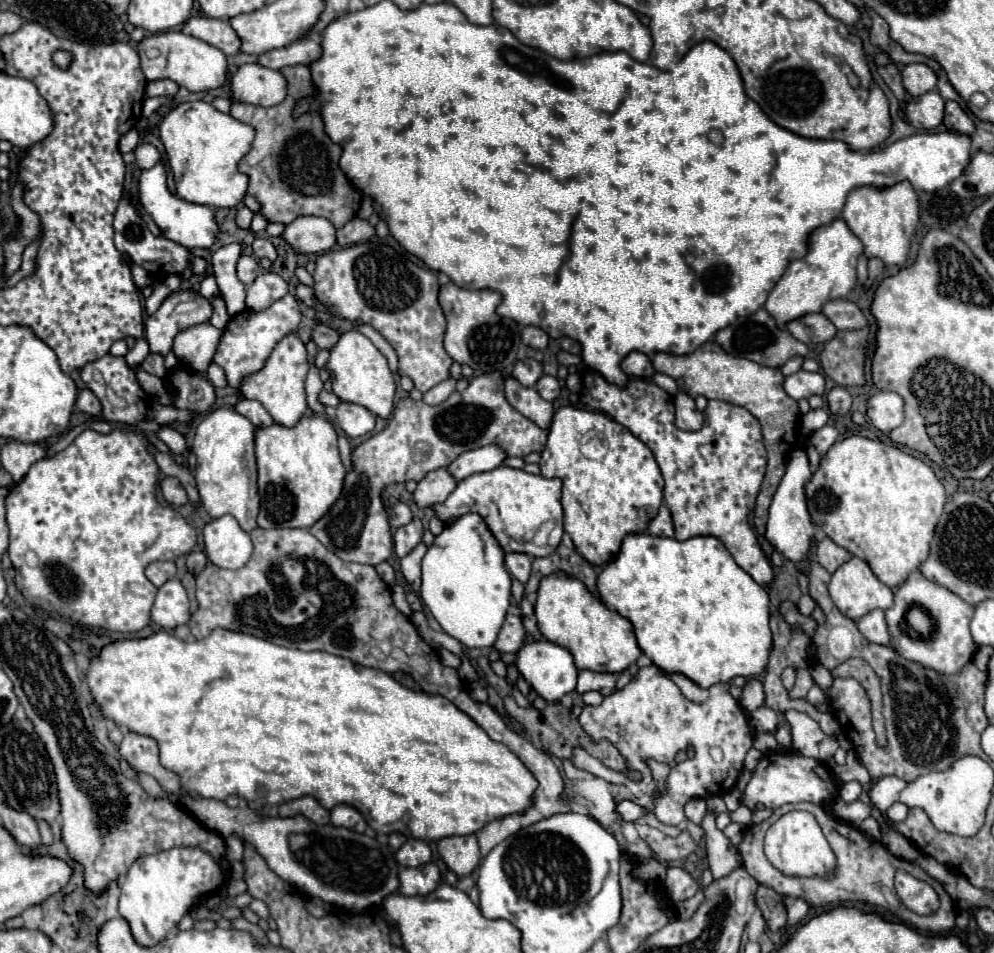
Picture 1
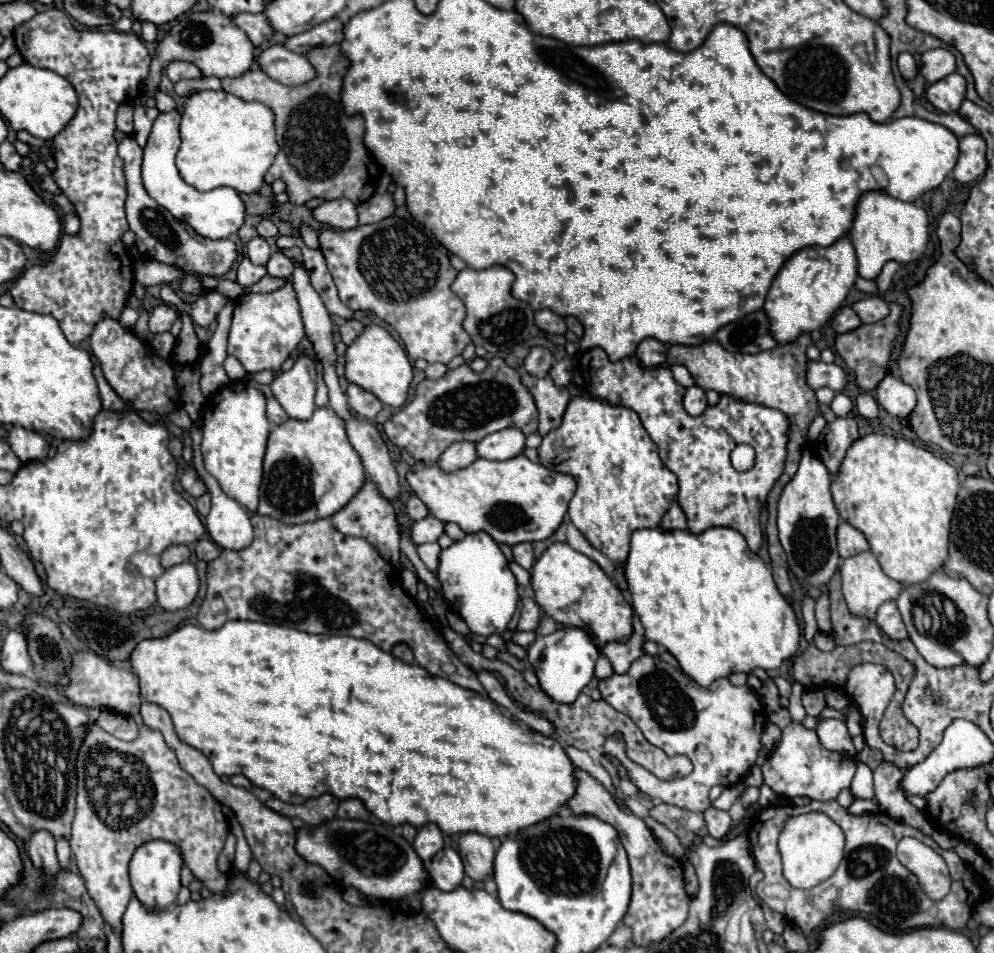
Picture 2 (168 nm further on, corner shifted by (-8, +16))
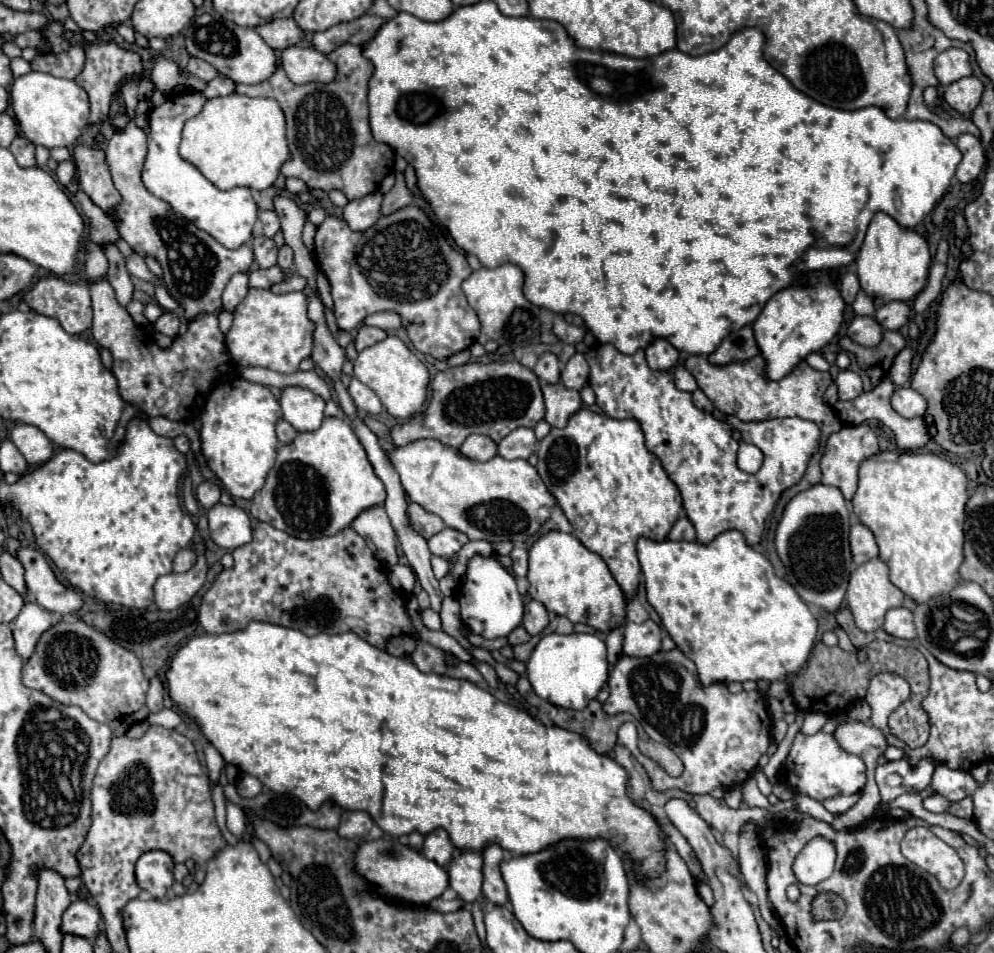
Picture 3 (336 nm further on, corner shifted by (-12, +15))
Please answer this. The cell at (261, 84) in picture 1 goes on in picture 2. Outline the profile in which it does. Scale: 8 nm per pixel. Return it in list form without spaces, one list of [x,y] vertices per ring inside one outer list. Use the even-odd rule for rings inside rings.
[[[281,44],[263,50],[259,56],[259,66],[267,72],[267,76],[285,86],[299,86],[317,76],[315,68],[303,54],[295,54]]]

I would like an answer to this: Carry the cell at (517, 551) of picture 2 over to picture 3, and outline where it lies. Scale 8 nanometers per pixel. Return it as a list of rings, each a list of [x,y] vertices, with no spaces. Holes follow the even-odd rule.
[[[515,547],[511,551],[511,559],[513,559],[513,571],[515,571],[515,575],[517,577],[525,577],[527,575],[527,559],[529,559],[527,549]]]

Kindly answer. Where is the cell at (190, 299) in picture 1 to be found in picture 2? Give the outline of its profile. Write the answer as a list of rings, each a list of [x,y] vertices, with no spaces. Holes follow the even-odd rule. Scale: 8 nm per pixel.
[[[161,304],[161,306],[153,308],[153,312],[149,316],[149,328],[153,334],[167,332],[171,328],[171,324],[175,322],[175,318],[177,318],[177,310],[167,304]]]

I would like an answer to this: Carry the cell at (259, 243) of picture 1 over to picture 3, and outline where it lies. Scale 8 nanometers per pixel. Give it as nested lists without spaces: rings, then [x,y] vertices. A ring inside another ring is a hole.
[[[261,211],[261,213],[259,213],[259,219],[261,219],[261,223],[263,223],[263,231],[265,231],[267,237],[273,237],[273,235],[281,229],[279,217],[277,217],[275,211]]]

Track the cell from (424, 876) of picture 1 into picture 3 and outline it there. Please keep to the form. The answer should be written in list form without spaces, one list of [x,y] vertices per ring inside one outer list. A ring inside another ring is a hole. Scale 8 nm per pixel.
[[[463,851],[447,865],[449,887],[455,889],[459,899],[463,899],[467,905],[481,895],[481,865],[481,853],[475,851]]]

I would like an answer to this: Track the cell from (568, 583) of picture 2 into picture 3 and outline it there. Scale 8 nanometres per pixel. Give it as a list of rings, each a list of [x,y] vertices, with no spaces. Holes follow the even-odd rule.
[[[549,531],[543,535],[531,549],[529,549],[529,595],[535,601],[541,601],[547,611],[553,611],[555,615],[563,615],[573,623],[585,623],[591,625],[595,631],[607,635],[611,629],[621,627],[627,617],[627,603],[621,587],[617,585],[615,577],[611,575],[607,563],[593,551],[589,551],[575,535],[563,533],[563,531]]]

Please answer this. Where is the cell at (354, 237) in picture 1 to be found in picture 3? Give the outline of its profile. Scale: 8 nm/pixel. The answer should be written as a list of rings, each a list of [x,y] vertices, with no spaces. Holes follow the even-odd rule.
[[[397,173],[397,181],[395,181],[395,187],[383,197],[383,203],[381,203],[381,215],[391,215],[407,205],[411,205],[413,201],[413,195],[411,191],[405,187],[405,179],[403,179],[403,173]]]

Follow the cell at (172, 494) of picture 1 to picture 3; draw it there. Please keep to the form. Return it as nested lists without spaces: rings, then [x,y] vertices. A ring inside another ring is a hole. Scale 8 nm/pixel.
[[[203,481],[199,487],[197,487],[197,501],[201,503],[201,507],[209,509],[213,507],[215,503],[219,503],[219,487],[209,483],[209,481]]]

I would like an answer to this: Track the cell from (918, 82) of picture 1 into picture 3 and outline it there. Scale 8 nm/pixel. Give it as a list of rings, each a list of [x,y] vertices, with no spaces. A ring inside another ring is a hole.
[[[947,49],[937,55],[935,59],[935,77],[939,83],[945,87],[961,77],[971,75],[971,65],[969,65],[969,55],[963,49]]]

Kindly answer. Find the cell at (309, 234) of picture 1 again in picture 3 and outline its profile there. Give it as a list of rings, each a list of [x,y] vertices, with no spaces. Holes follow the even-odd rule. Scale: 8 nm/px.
[[[377,191],[367,197],[353,199],[343,207],[343,219],[347,221],[351,231],[365,231],[377,223],[377,219],[381,217],[381,213],[379,213],[381,199],[383,199],[383,195]]]

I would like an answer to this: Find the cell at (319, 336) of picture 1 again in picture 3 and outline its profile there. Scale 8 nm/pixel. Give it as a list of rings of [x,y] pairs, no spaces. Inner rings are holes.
[[[363,325],[363,327],[357,329],[355,347],[357,347],[357,351],[363,351],[365,347],[369,347],[369,345],[373,345],[373,343],[385,339],[385,337],[387,337],[387,333],[385,333],[383,329],[377,329],[377,327],[365,327],[365,325]]]

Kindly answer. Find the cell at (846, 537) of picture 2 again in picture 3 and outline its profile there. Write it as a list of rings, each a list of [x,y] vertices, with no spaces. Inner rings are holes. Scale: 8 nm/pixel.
[[[855,523],[851,525],[851,533],[849,533],[849,545],[851,545],[851,555],[853,555],[853,561],[857,565],[877,557],[877,541],[873,537],[873,533],[861,525],[861,523]]]

